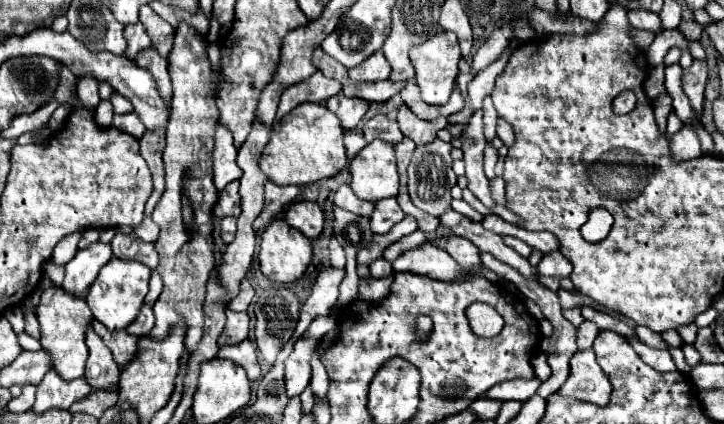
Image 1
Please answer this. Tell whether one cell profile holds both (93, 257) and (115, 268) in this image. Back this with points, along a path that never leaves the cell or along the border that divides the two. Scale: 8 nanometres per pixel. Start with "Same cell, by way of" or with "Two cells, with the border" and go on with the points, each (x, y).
Two cells, with the border (85, 298), (90, 285), (96, 280), (100, 269), (110, 259), (113, 259), (113, 256)

